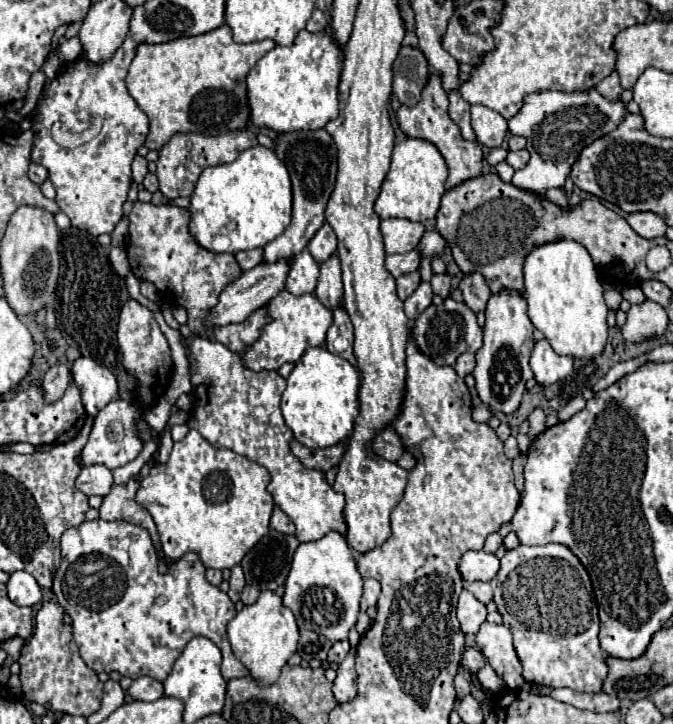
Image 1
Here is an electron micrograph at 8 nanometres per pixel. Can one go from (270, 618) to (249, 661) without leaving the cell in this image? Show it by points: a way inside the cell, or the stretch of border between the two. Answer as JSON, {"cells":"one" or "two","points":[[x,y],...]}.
{"cells":"one","points":[[259,639]]}

